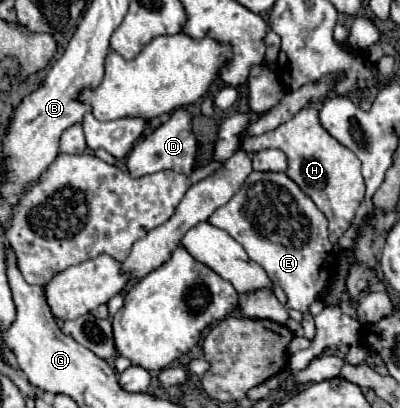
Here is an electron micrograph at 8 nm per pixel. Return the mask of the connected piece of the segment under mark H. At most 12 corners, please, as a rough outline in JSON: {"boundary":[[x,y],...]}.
{"boundary":[[304,108],[246,152],[278,148],[330,242],[364,198],[358,156]]}

